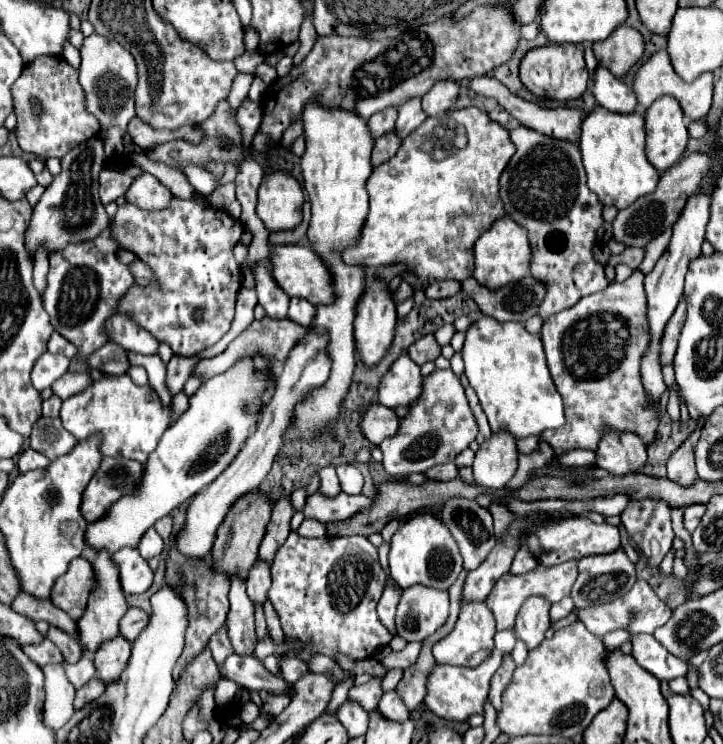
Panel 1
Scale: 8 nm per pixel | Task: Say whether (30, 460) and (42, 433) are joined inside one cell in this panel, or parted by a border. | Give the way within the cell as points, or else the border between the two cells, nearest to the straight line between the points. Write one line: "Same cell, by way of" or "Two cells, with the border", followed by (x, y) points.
Two cells, with the border (30, 447), (33, 450), (36, 450), (37, 452), (43, 454), (43, 456), (46, 456), (50, 461)

